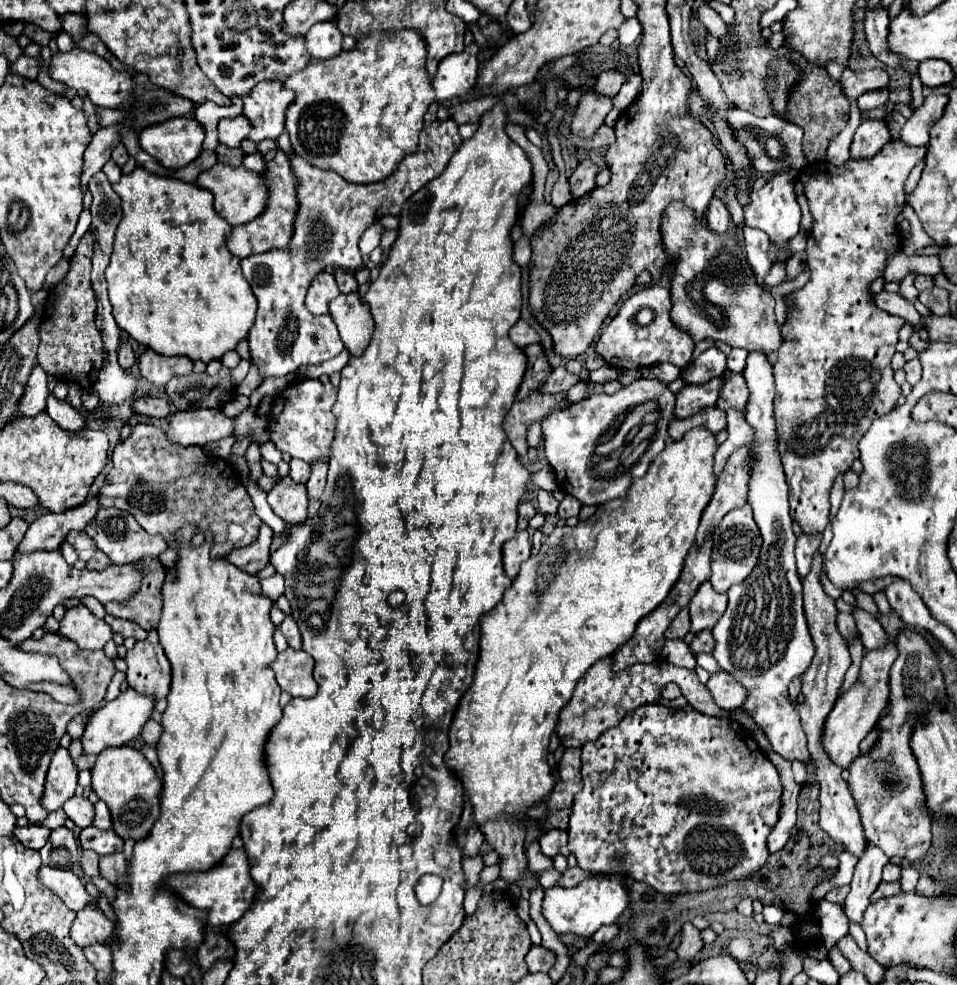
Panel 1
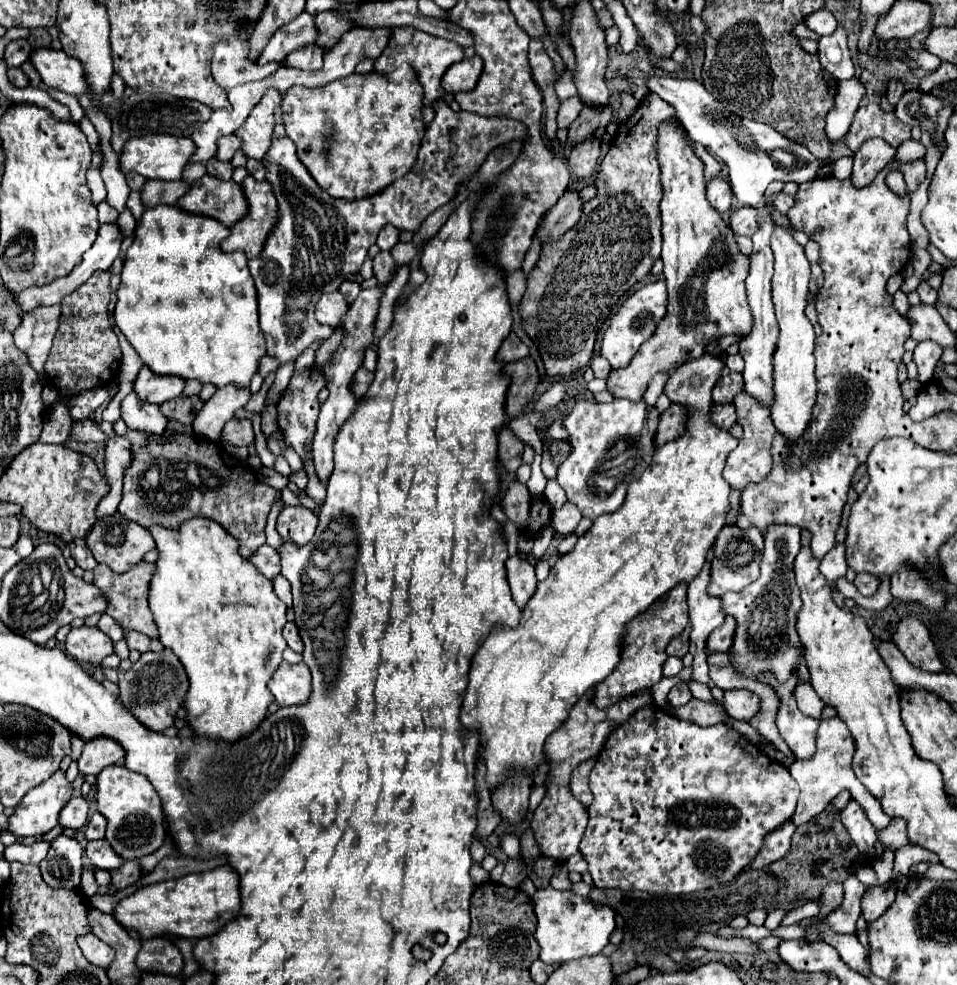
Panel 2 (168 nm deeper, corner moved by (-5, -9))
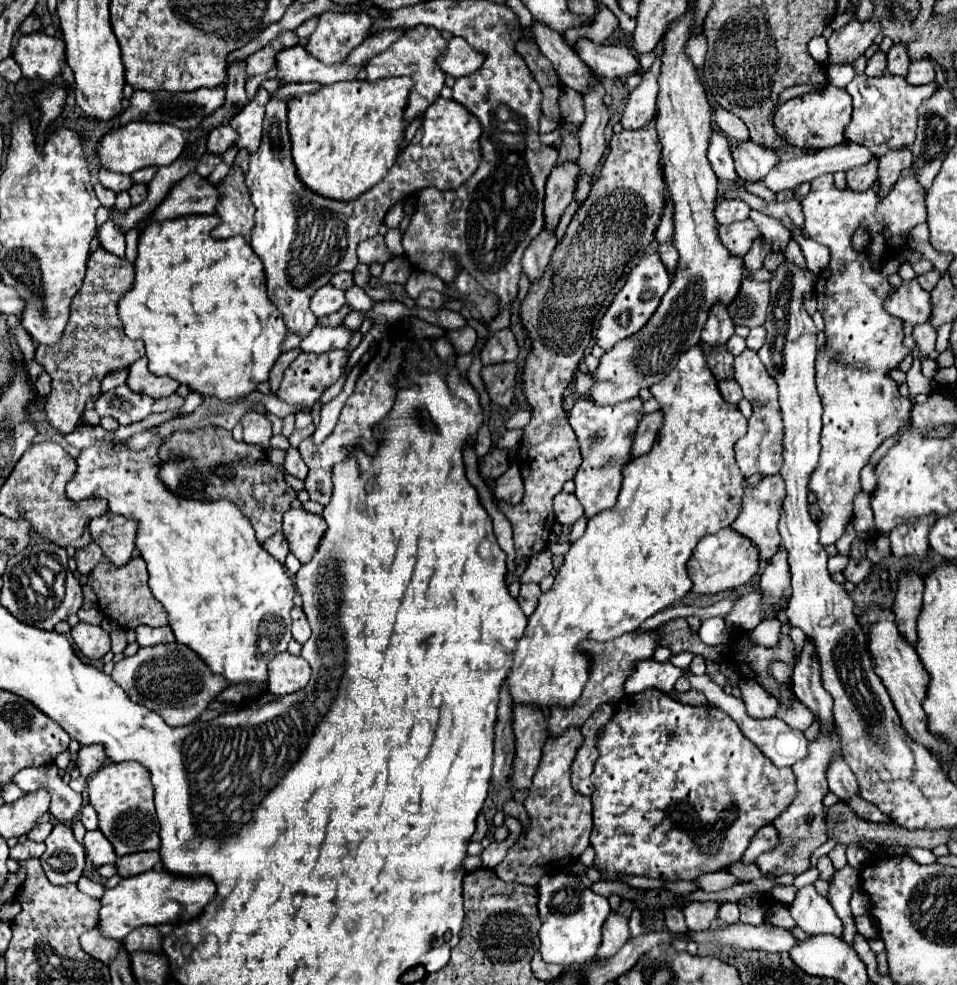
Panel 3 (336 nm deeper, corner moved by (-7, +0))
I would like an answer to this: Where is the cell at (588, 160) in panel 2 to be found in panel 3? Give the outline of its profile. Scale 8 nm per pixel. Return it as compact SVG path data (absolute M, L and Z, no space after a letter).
M577 163L559 165L557 169L551 171L547 179L547 189L545 189L545 229L547 233L555 231L561 215L573 201L577 179L579 179Z

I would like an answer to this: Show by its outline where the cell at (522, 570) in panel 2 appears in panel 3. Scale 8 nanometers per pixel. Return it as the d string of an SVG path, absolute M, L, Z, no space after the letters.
M527 583L527 585L521 585L521 593L519 593L519 607L523 609L523 613L529 617L533 611L535 611L535 605L537 605L537 599L541 595L541 589L539 585L535 583Z

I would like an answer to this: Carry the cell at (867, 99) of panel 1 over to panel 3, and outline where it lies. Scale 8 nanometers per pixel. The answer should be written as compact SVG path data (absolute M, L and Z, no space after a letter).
M897 43L897 45L893 45L889 49L889 53L887 53L887 69L893 75L901 75L901 77L907 75L909 55L907 55L907 49L905 49L905 43Z

